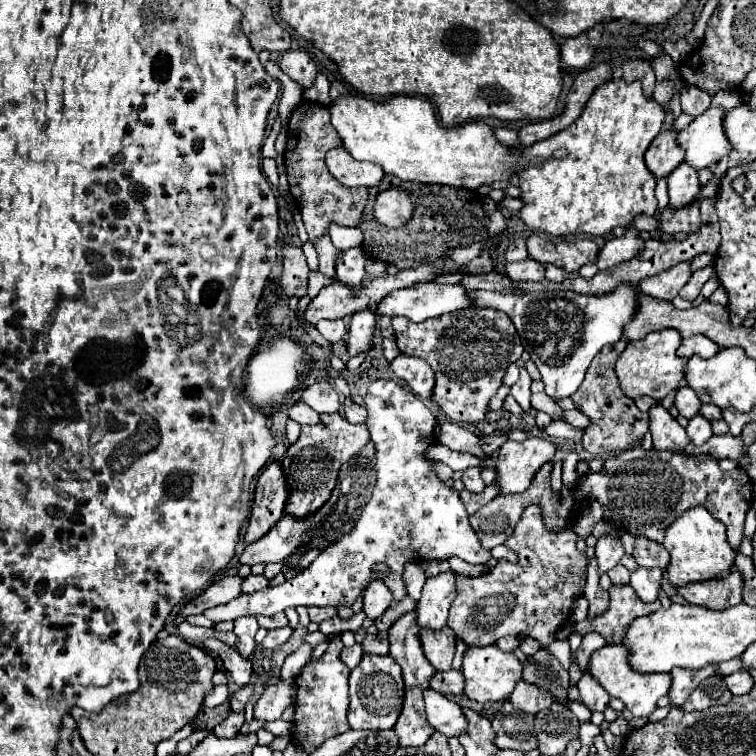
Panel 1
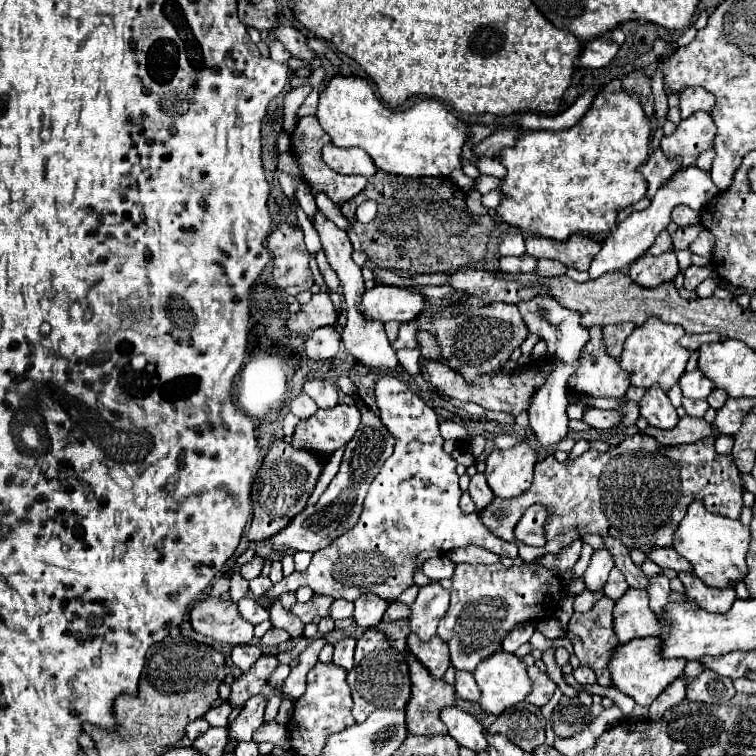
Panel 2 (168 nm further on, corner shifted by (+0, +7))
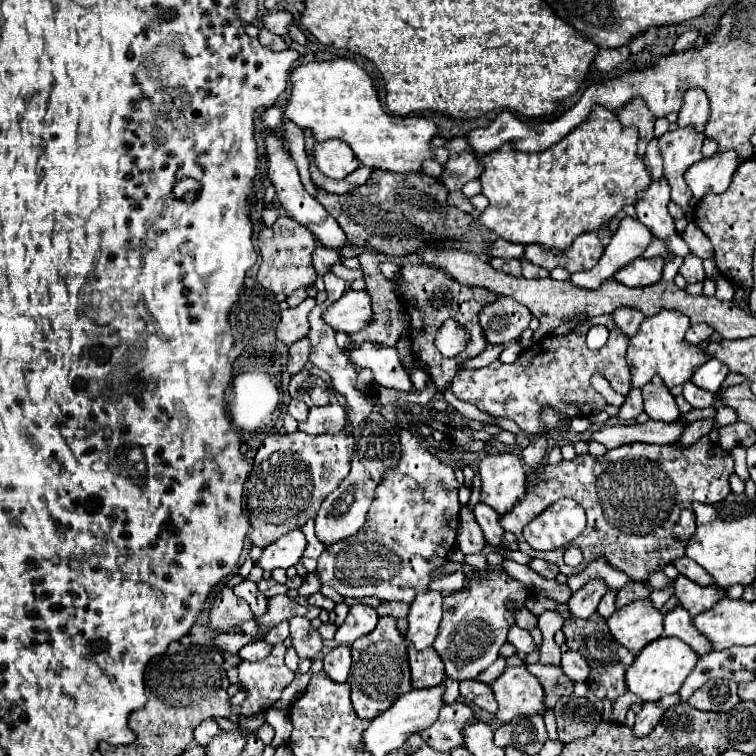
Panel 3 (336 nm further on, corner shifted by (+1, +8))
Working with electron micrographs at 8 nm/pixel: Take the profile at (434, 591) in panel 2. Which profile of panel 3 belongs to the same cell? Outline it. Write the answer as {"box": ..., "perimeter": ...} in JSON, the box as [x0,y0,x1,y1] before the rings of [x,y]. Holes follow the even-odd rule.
{"box":[406,591,442,651],"perimeter":[[[438,591],[420,593],[412,601],[410,613],[408,613],[406,637],[414,643],[418,651],[434,643],[440,619],[442,619],[442,595]]]}

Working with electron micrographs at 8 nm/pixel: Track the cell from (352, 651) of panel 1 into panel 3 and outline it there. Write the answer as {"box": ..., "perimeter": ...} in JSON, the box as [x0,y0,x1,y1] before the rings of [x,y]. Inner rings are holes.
{"box":[324,645,352,681],"perimeter":[[[338,645],[334,647],[326,657],[324,657],[324,671],[328,673],[328,677],[332,681],[346,681],[348,673],[350,673],[350,663],[352,663],[352,657],[350,657],[350,647],[346,645]]]}

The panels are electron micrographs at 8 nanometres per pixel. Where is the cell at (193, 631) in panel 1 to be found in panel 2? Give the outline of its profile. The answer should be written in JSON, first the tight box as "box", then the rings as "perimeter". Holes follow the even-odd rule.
{"box":[191,596,253,644],"perimeter":[[[221,596],[201,598],[191,610],[191,624],[217,642],[249,644],[253,640],[253,626],[241,618],[237,602],[221,600]]]}

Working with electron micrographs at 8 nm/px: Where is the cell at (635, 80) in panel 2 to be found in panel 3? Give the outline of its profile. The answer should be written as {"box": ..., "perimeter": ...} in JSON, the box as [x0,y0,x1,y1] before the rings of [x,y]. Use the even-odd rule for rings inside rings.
{"box":[618,97,656,157],"perimeter":[[[632,97],[624,109],[618,111],[618,119],[622,125],[638,127],[638,155],[644,157],[648,141],[654,137],[654,121],[656,117],[648,111],[648,105],[642,97]]]}

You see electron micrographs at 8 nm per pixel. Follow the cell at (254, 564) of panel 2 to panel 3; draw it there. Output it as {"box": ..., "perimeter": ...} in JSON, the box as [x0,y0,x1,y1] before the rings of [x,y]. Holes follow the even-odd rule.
{"box":[256,529,306,571],"perimeter":[[[300,529],[296,531],[290,531],[286,533],[284,537],[280,537],[278,541],[270,543],[264,551],[262,551],[262,557],[256,561],[256,565],[262,569],[262,571],[274,571],[276,567],[282,567],[282,569],[288,569],[292,567],[304,553],[306,549],[306,539],[302,535]]]}

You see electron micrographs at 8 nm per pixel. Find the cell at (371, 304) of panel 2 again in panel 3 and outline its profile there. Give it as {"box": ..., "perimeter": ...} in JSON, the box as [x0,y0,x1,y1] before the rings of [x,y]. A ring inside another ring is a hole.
{"box":[324,289,374,333],"perimeter":[[[348,289],[344,293],[344,297],[340,297],[340,301],[332,303],[332,307],[326,309],[324,317],[334,331],[356,333],[356,331],[368,327],[374,319],[372,297],[368,295],[366,289],[362,289],[362,291]]]}

